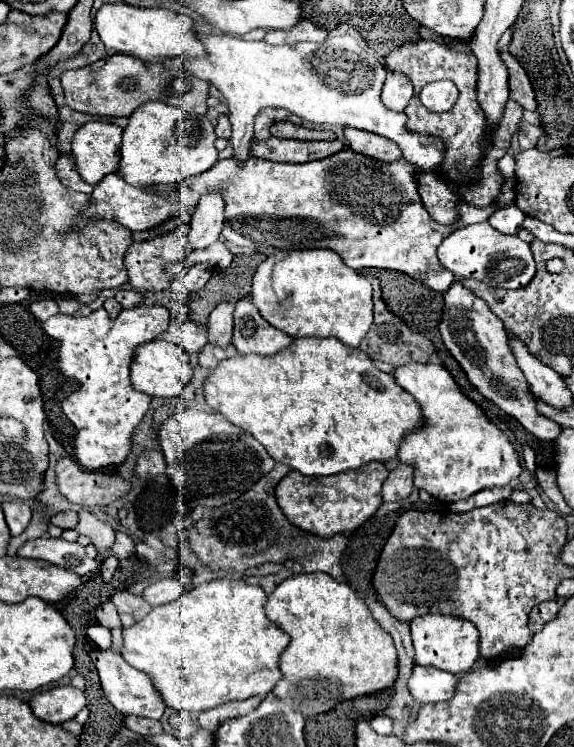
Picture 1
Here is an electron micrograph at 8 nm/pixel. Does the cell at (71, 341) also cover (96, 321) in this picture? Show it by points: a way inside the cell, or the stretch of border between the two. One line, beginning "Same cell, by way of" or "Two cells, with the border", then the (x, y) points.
Same cell, by way of (85, 330)

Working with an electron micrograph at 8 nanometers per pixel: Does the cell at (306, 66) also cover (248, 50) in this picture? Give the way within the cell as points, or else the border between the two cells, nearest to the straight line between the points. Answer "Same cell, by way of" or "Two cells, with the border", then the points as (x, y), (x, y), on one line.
Same cell, by way of (277, 62)

